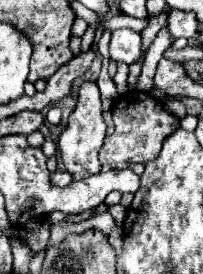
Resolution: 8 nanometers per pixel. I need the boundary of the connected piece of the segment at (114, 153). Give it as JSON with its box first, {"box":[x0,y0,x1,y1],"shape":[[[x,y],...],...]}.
{"box":[98,90,180,170],"shape":[[[138,90],[120,96],[112,110],[112,116],[116,130],[112,136],[104,138],[104,144],[98,154],[100,164],[112,170],[126,170],[130,164],[146,164],[148,160],[154,160],[160,154],[166,136],[180,126],[180,120],[166,112],[164,106],[154,96]]]}

